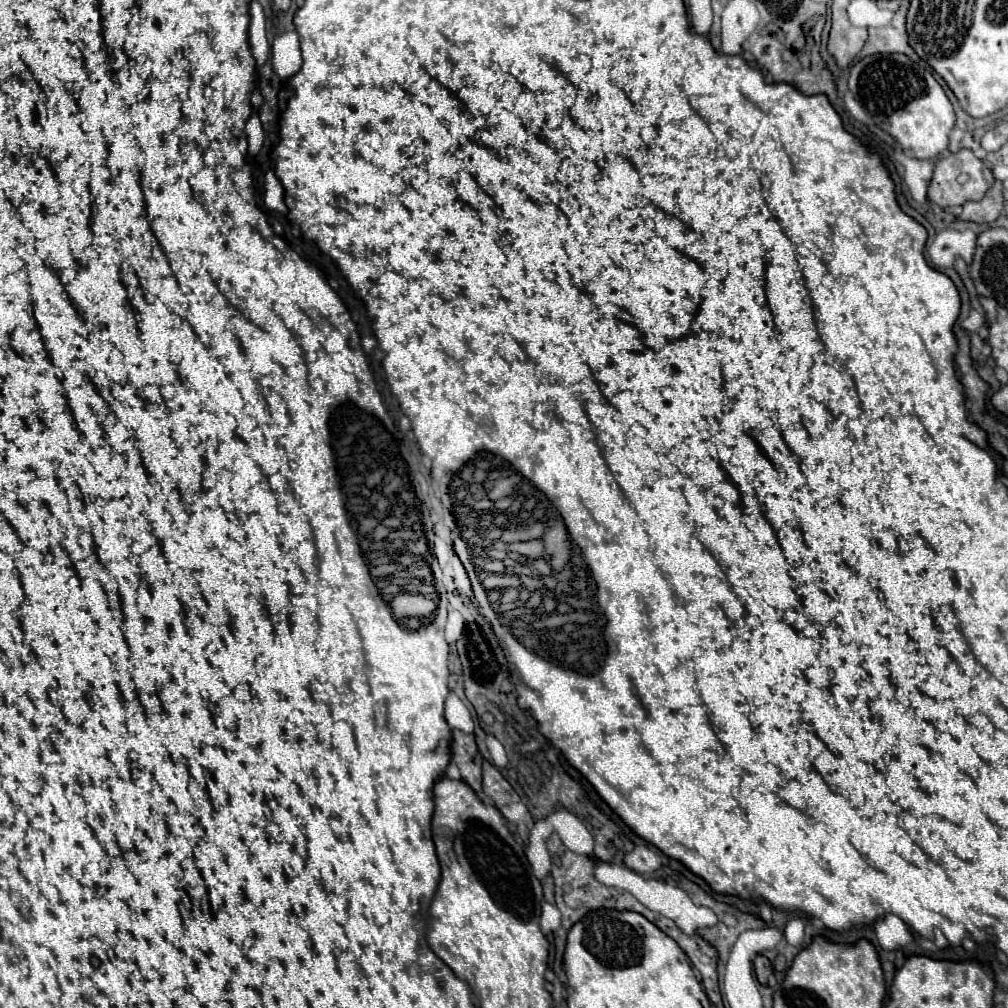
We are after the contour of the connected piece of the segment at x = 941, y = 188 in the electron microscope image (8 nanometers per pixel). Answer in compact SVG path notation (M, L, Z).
M960 149L958 153L950 153L948 157L938 161L928 187L928 199L940 205L942 209L952 205L964 205L966 201L980 201L992 183L994 175L990 167L984 161L980 161L970 149Z

